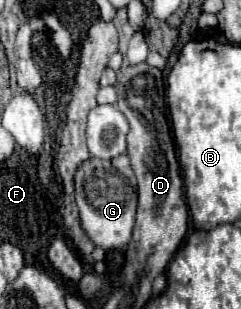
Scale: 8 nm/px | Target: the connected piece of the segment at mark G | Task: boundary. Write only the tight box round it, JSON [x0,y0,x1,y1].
[73,154,137,250]

